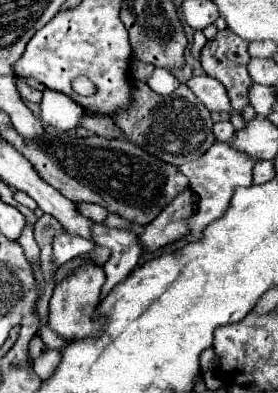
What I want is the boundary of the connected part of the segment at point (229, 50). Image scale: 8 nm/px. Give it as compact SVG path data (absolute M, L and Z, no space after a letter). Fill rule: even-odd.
M222 29L216 33L216 37L212 41L208 41L202 51L200 51L200 63L206 71L206 75L218 79L226 91L230 93L230 103L232 103L232 109L236 113L242 113L242 109L250 103L248 101L248 93L250 93L250 87L254 85L252 77L248 75L248 63L250 63L250 55L248 55L248 41L236 37L230 29Z

